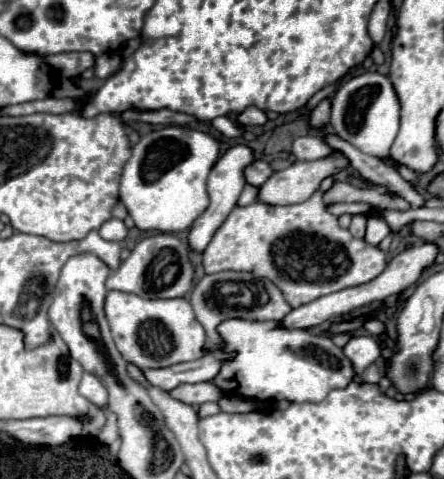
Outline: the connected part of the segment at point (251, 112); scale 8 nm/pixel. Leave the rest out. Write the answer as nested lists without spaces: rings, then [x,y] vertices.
[[[247,107],[243,113],[237,115],[237,121],[241,125],[245,125],[245,127],[249,127],[249,125],[263,125],[267,121],[267,115],[261,109],[257,109],[257,107]]]

